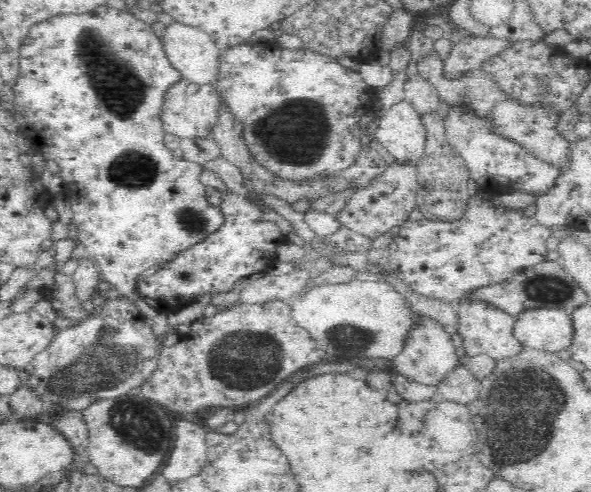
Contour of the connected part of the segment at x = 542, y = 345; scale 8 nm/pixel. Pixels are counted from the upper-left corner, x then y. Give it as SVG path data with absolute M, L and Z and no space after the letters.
M565 307L524 310L515 316L510 335L524 347L564 354L572 340L567 314Z

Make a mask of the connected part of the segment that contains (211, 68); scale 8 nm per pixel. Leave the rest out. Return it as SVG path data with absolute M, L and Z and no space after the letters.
M164 20L159 30L160 39L167 59L181 74L193 83L216 81L220 69L220 45L208 33L176 21Z

